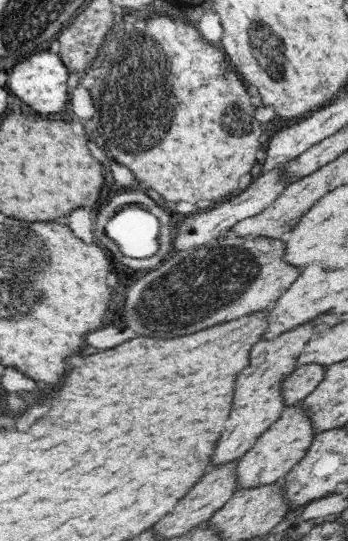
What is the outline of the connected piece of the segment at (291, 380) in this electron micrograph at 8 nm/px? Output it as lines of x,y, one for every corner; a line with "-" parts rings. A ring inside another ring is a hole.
310,364
310,366
302,366
296,368
292,372
292,376
284,378
282,386
284,386
284,404
285,406
292,406
300,403
304,398
307,398
319,382
323,381
326,366
320,364

